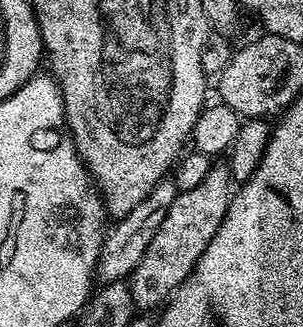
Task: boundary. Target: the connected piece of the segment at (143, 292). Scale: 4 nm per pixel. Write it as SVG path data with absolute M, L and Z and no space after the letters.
M223 160L212 165L211 170L205 174L205 180L201 180L197 188L176 193L173 204L169 204L169 212L165 212L165 220L161 220L161 228L157 228L157 236L153 236L149 248L145 248L141 264L137 264L129 279L131 299L136 311L158 311L175 293L176 288L191 275L201 252L217 228L221 228L221 220L225 220L232 193L231 169Z

